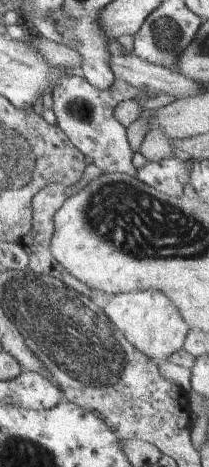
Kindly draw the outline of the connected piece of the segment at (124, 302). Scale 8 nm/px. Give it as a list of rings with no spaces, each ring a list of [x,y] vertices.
[[[138,291],[138,293],[114,295],[104,312],[107,319],[126,337],[128,343],[150,359],[164,363],[168,361],[170,355],[184,347],[189,332],[188,325],[178,313],[178,307],[168,299],[168,295],[160,291]]]

